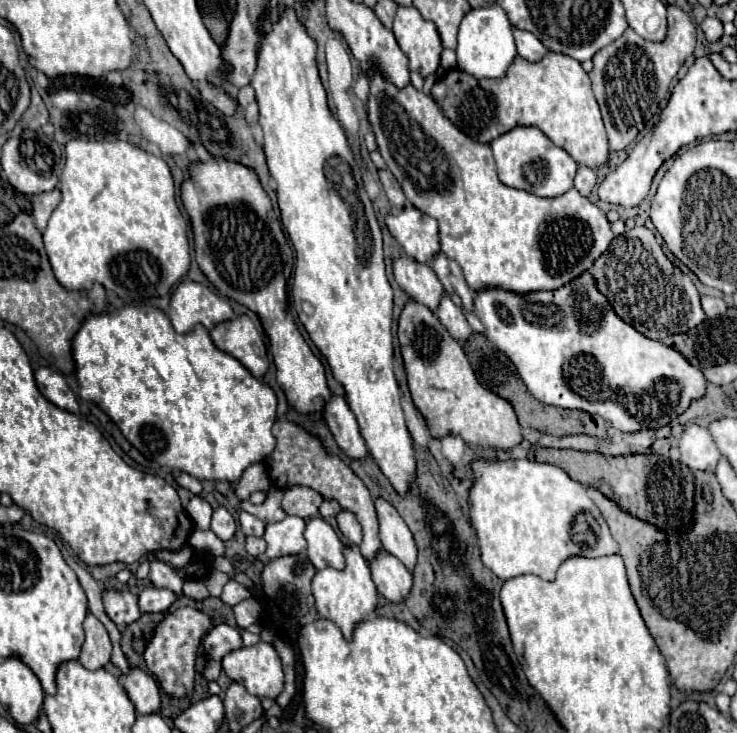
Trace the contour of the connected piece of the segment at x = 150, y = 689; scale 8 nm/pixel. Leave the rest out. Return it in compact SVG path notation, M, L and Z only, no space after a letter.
M131 667L131 671L125 675L123 689L133 701L139 715L149 715L149 713L159 711L159 703L161 703L159 685L155 683L151 673L139 667Z

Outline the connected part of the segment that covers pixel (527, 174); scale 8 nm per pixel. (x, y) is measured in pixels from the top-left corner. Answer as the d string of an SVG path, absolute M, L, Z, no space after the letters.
M515 127L503 137L495 139L491 149L497 163L499 181L507 187L523 189L537 197L559 197L573 187L577 163L567 151L551 145L551 141L547 141L547 137L535 127Z

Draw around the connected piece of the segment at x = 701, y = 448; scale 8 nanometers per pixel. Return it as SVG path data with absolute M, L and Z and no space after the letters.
M691 425L681 435L681 463L687 465L691 471L715 471L717 461L721 457L709 429Z

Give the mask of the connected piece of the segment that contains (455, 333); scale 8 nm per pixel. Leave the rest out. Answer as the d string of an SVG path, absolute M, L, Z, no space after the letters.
M447 293L443 295L443 301L441 301L441 305L439 305L439 309L437 309L435 315L437 315L439 321L445 325L445 329L449 331L449 335L451 335L453 339L457 339L459 343L471 339L473 331L471 331L467 319L465 319L461 307L453 305L453 301L449 299Z

